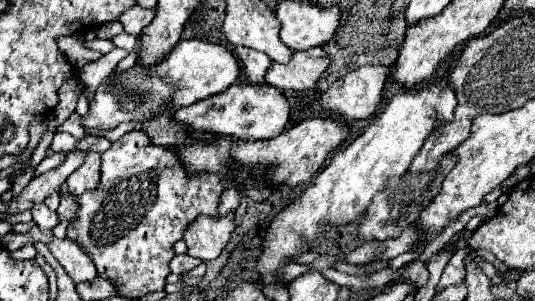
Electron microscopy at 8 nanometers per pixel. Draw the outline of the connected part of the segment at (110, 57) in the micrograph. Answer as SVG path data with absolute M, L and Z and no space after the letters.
M114 48L112 52L104 54L102 58L94 60L94 62L88 62L88 64L80 70L80 80L86 84L87 89L85 95L89 105L94 99L96 89L102 84L102 80L104 80L104 78L116 68L116 64L118 64L122 58L126 58L126 56L128 56L126 50Z

